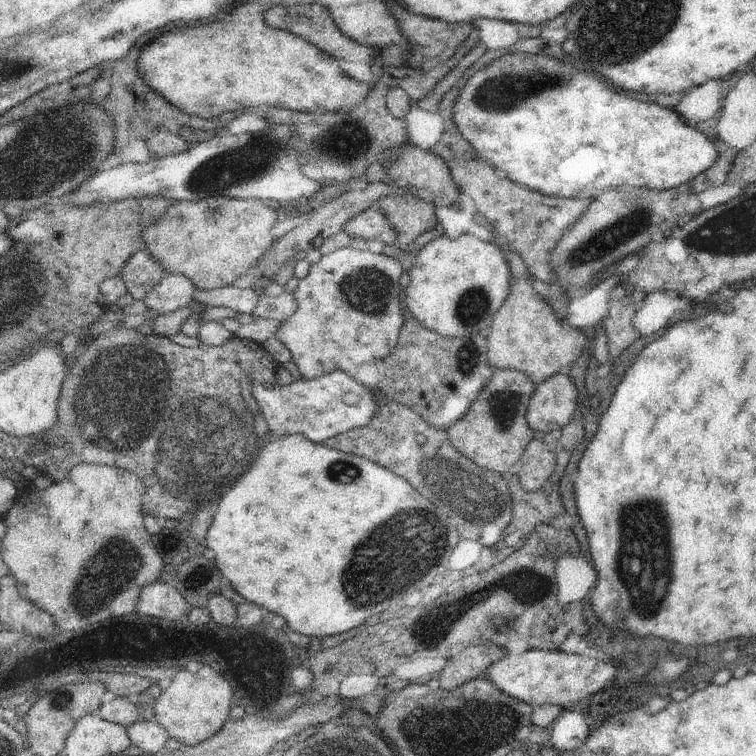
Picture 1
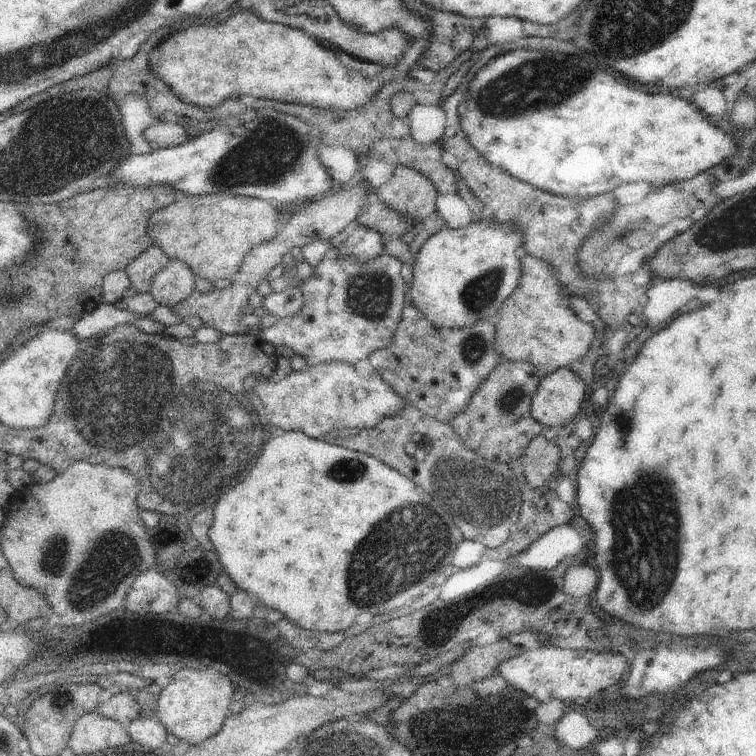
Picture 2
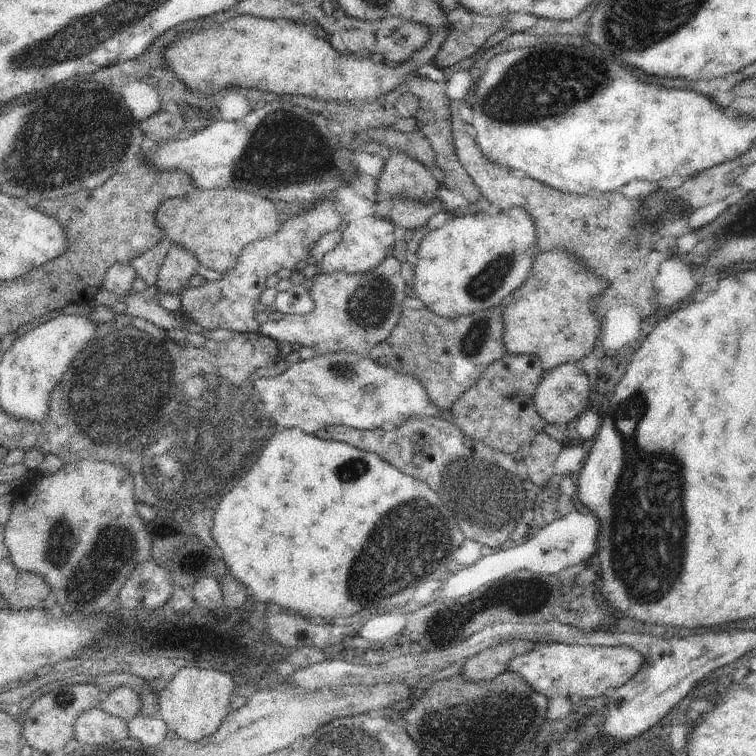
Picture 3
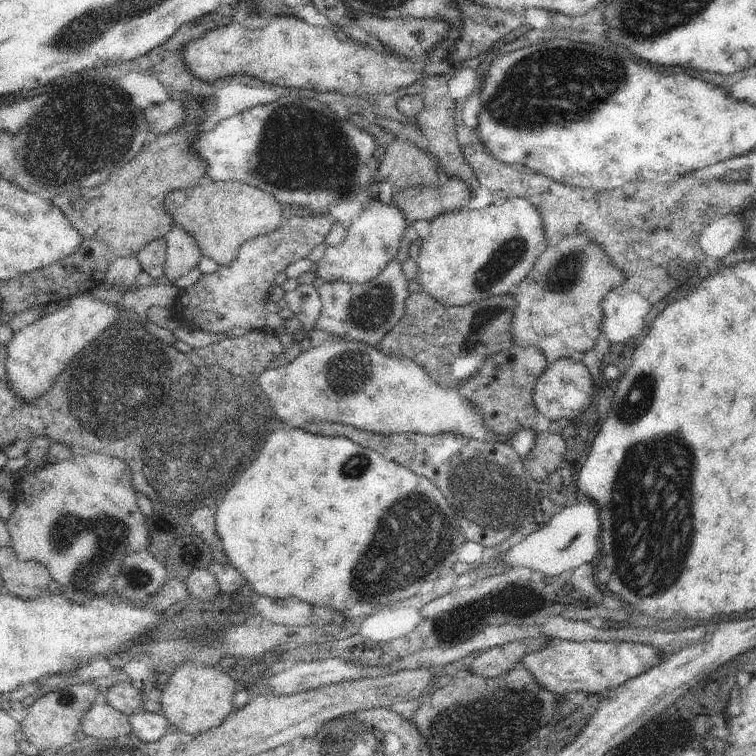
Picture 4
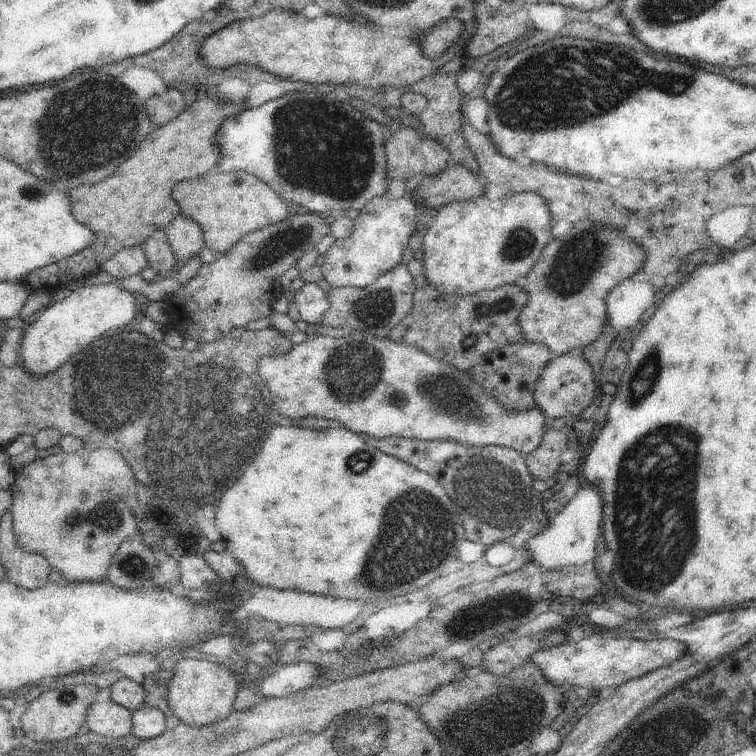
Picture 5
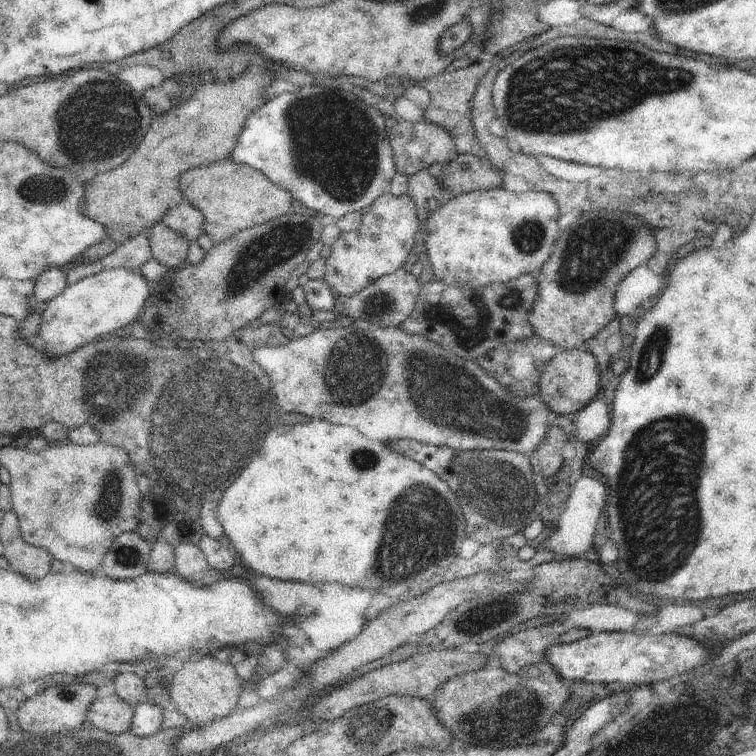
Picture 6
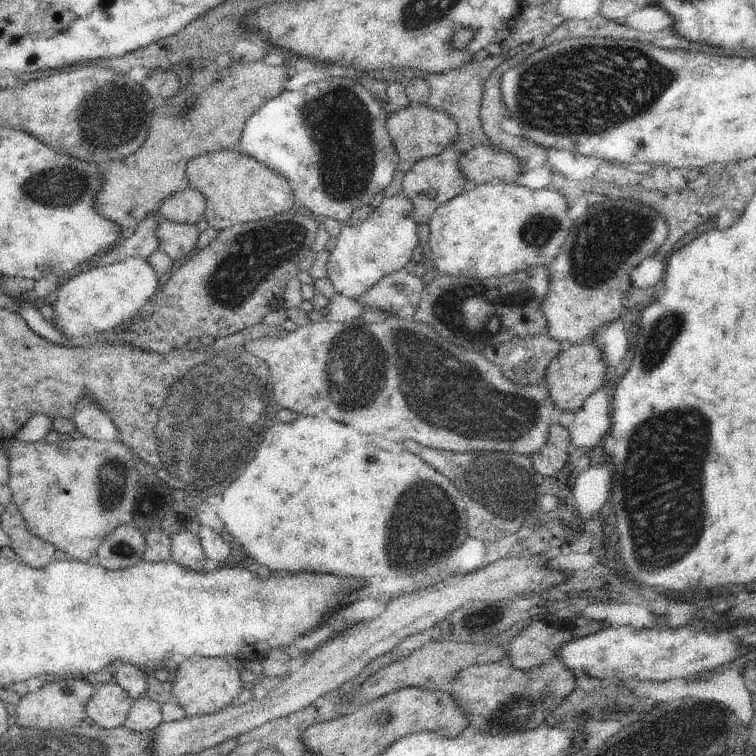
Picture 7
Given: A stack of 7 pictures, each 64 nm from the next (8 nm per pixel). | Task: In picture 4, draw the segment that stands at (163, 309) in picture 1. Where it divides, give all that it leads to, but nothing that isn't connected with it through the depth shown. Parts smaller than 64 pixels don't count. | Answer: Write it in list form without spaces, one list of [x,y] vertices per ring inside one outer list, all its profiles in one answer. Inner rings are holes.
[[[175,226],[167,232],[167,260],[165,260],[165,274],[161,282],[173,284],[179,276],[187,274],[193,266],[197,266],[197,260],[201,258],[201,248],[193,234],[189,234],[183,226]]]

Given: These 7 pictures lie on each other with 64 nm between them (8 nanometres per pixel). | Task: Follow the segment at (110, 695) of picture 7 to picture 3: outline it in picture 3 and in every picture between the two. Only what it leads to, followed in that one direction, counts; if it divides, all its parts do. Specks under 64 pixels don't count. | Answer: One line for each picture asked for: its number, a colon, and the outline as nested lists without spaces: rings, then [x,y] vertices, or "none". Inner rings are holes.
3: [[[99,706],[87,710],[75,724],[75,736],[81,744],[91,746],[109,746],[113,742],[121,742],[129,736],[129,726],[123,718],[113,716]]]
4: [[[97,698],[93,706],[87,710],[87,714],[83,716],[79,732],[87,738],[119,740],[131,732],[131,720],[129,714],[119,712],[111,704],[101,702]]]
5: [[[111,698],[95,702],[89,706],[87,716],[85,716],[85,728],[93,734],[101,734],[107,738],[123,738],[131,732],[133,728],[133,712],[127,710],[125,706],[113,702]]]
6: [[[117,692],[107,696],[95,696],[91,708],[87,710],[87,726],[103,730],[107,734],[123,734],[129,730],[133,708]]]

